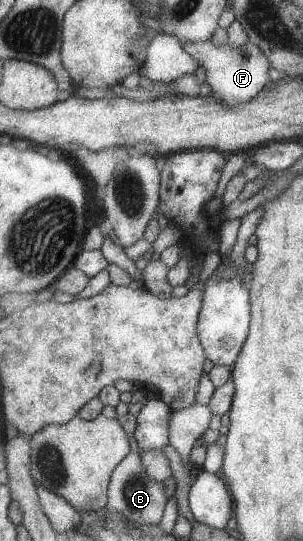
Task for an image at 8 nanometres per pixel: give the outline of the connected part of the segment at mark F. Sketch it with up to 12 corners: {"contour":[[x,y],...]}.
{"contour":[[209,40],[183,49],[226,105],[250,103],[270,82],[254,43]]}

